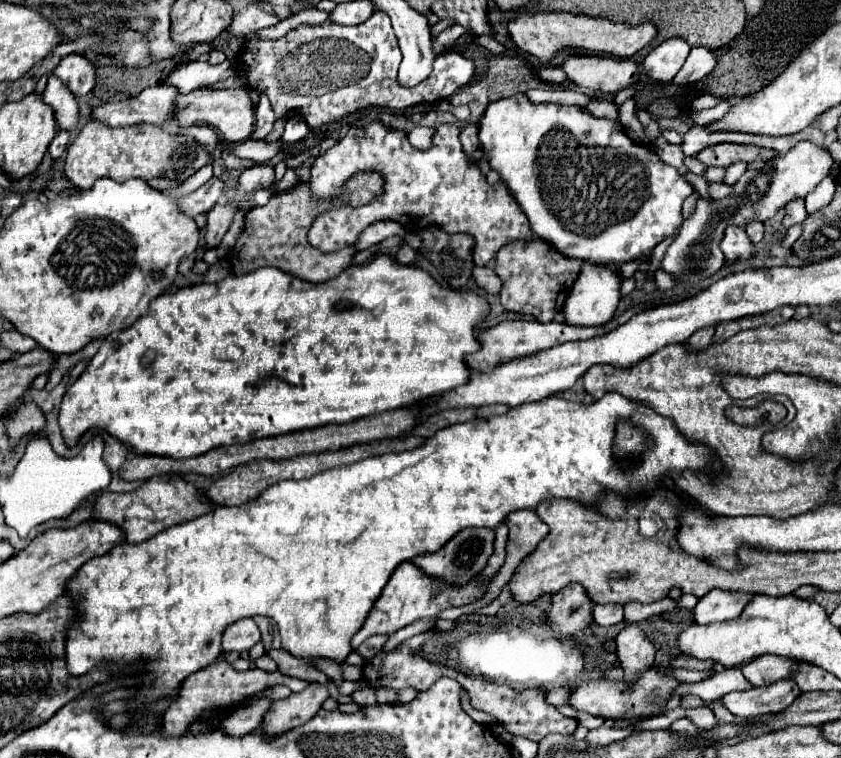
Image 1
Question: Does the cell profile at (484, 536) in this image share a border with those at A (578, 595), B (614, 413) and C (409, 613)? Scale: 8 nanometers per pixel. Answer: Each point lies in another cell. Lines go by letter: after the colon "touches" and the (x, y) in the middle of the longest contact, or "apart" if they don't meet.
A: apart
B: touches (451, 538)
C: touches (440, 581)

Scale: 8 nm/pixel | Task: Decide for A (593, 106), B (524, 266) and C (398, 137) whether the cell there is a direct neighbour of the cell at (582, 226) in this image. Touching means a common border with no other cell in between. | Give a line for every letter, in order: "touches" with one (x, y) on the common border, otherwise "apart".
A: touches (598, 115)
B: touches (558, 250)
C: touches (520, 207)

